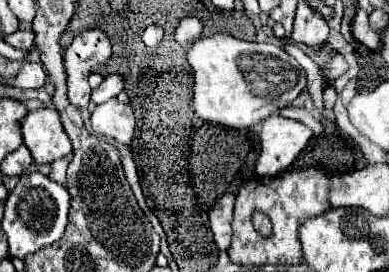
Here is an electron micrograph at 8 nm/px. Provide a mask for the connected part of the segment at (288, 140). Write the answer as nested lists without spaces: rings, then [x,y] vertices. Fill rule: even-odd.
[[[279,115],[267,117],[261,123],[261,157],[255,165],[257,175],[277,175],[287,169],[311,139],[311,129],[299,121],[283,119]]]

